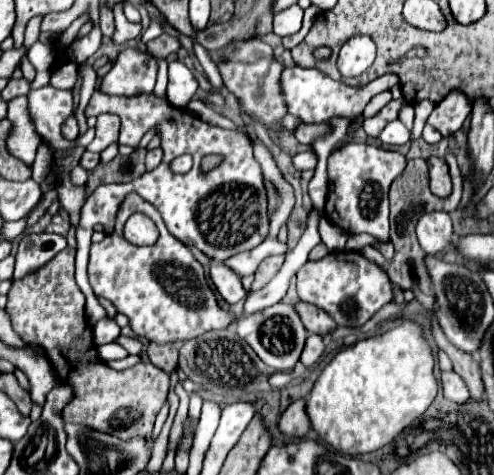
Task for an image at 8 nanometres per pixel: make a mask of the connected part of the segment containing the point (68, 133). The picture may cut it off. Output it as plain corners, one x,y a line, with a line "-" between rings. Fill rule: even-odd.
74,115
64,121
64,125
62,125
62,135
64,135
68,141
74,141
74,139
78,137
78,123
76,123

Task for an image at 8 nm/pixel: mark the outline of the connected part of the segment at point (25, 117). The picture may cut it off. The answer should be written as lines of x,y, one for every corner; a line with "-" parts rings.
16,97
8,101
8,119
12,121
12,135
8,137
8,151
22,159
26,165
32,165
40,136
35,131
32,117
28,113
28,97

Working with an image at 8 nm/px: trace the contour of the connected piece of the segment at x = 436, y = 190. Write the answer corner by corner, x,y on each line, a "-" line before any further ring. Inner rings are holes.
432,155
432,157
428,157
428,169
430,169
432,193
438,197
448,197
452,191
452,183
450,183
450,173
448,173
446,161

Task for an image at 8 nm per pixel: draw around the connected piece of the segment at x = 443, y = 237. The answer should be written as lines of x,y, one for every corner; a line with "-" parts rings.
442,211
424,213
418,219
416,235
418,235
420,247
428,255
436,255
440,251
448,251
450,245
452,245
452,241
454,241
450,215
448,213
442,213

